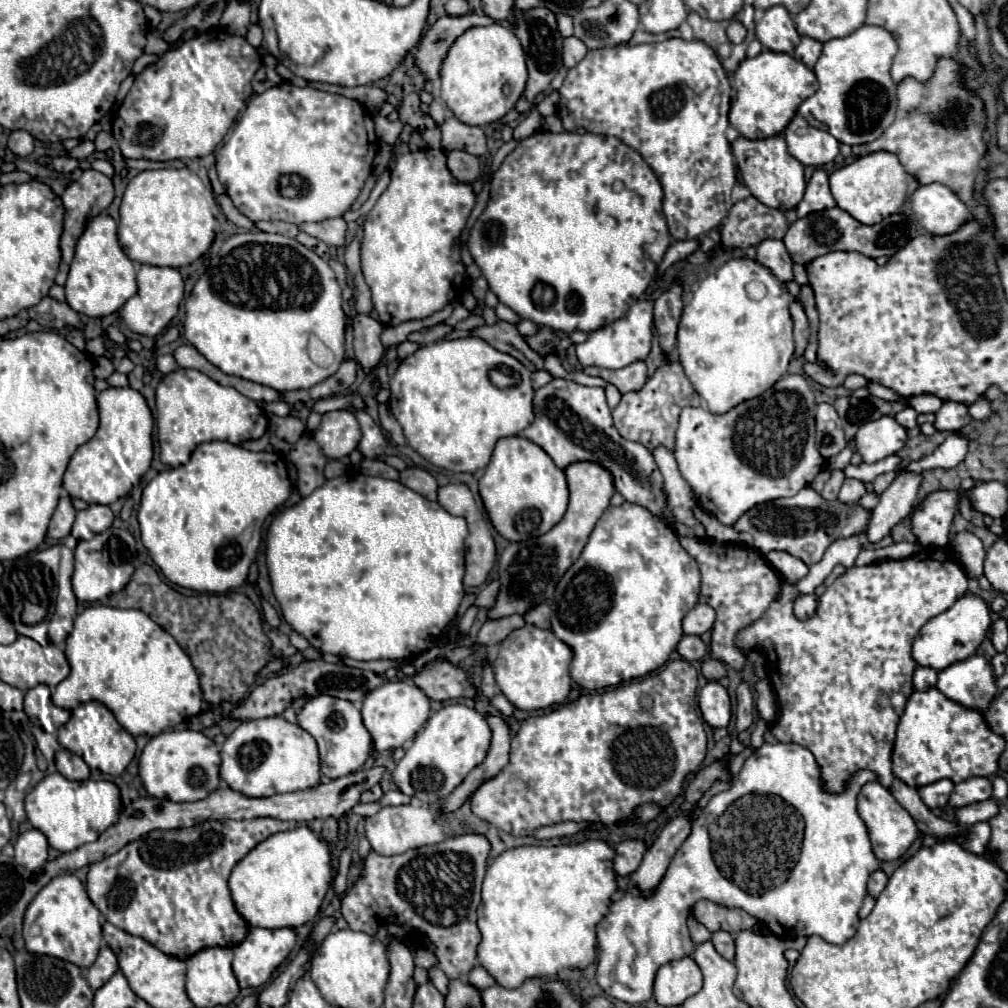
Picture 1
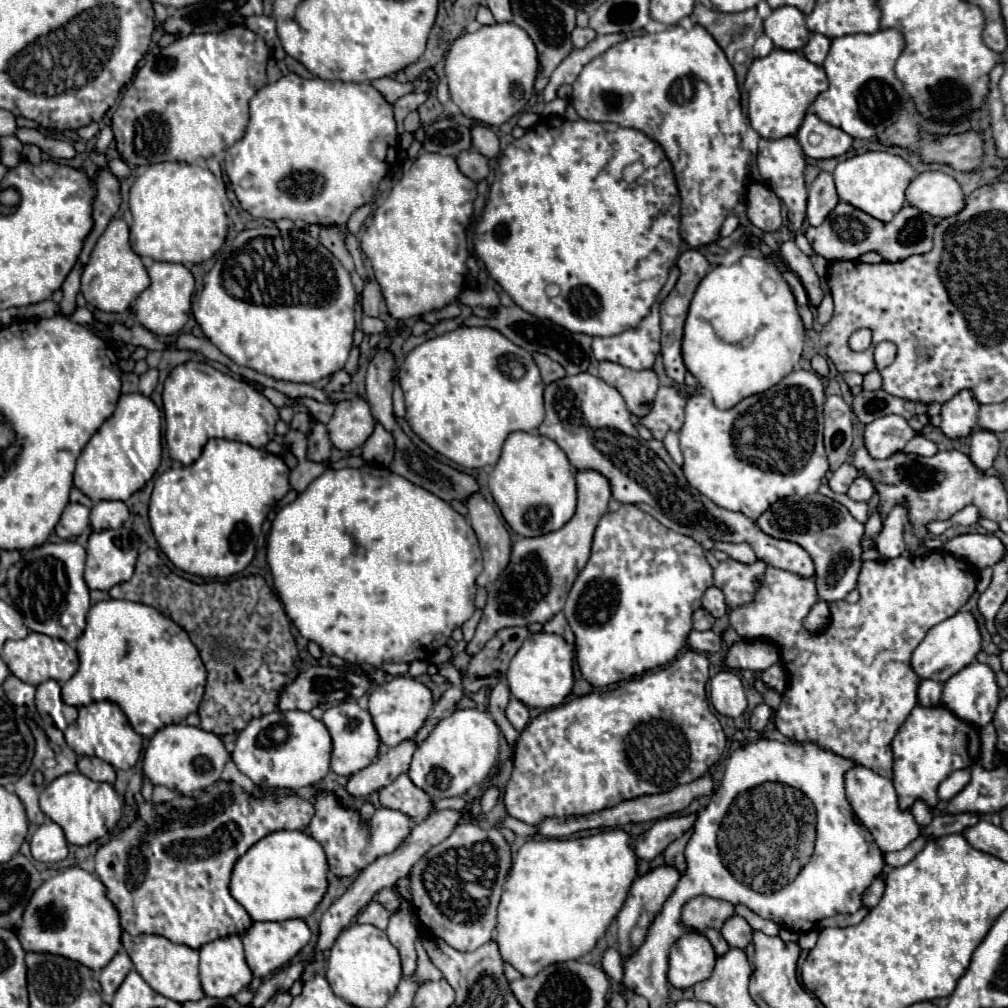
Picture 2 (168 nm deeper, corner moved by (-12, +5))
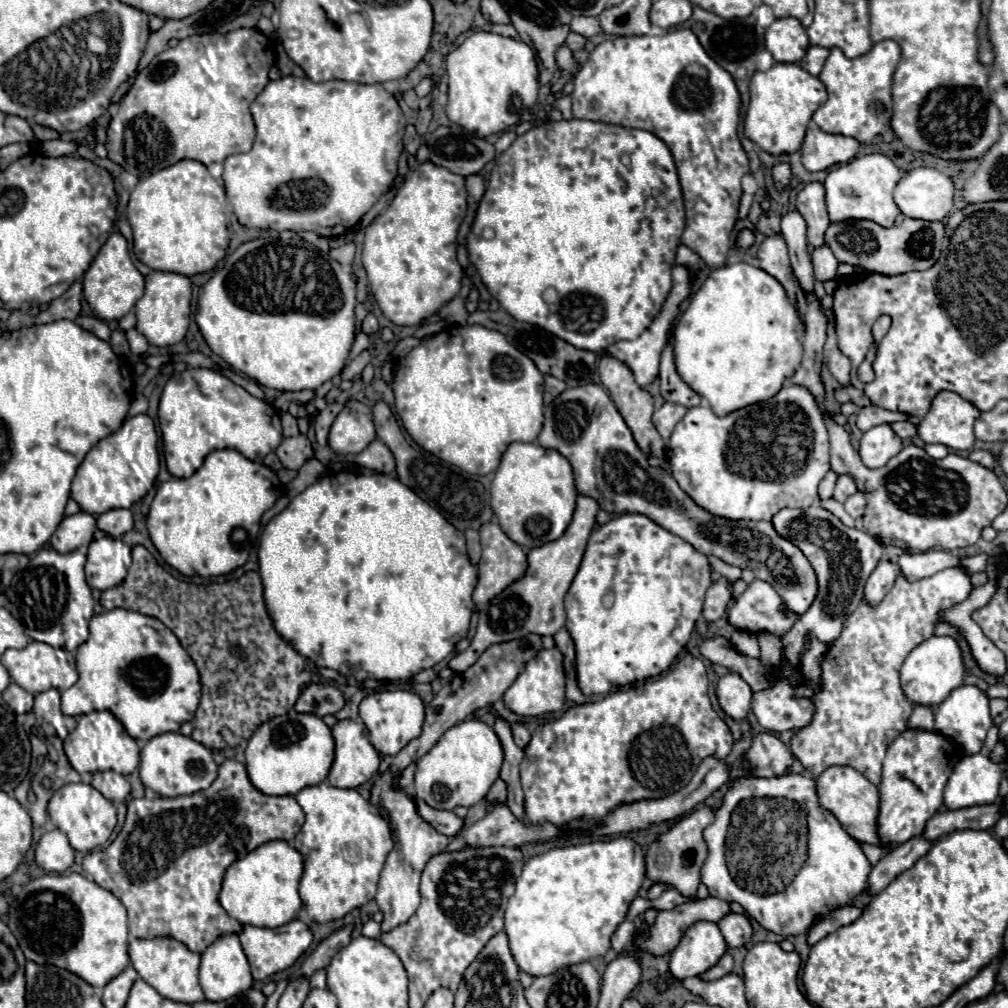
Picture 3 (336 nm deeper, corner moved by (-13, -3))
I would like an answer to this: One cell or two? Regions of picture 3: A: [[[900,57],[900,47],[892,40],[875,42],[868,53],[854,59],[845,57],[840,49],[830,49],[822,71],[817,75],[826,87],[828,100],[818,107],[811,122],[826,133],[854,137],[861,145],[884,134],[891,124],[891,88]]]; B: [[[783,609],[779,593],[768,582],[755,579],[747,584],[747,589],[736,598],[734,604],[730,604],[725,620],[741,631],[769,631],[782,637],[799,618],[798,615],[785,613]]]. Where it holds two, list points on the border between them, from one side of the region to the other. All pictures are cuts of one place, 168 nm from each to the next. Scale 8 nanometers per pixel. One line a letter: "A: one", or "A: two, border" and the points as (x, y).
A: one
B: one

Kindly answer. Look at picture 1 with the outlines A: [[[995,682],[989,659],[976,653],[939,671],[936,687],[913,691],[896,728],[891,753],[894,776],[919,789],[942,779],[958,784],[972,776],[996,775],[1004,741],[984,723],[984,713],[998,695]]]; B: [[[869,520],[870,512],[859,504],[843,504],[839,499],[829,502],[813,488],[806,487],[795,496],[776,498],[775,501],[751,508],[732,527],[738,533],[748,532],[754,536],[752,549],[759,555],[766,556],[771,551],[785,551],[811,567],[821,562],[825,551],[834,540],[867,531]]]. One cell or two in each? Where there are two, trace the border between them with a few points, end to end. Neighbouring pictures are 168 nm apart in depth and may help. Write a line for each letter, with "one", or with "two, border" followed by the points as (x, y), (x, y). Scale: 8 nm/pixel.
A: two, border (936, 686), (952, 701), (971, 709), (976, 709), (983, 715)
B: one

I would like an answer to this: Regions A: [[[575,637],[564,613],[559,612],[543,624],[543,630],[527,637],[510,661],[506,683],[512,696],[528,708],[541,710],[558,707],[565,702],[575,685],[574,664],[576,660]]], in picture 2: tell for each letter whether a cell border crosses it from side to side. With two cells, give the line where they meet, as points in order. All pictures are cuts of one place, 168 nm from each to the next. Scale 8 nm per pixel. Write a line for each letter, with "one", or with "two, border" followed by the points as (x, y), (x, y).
A: two, border (542, 630), (560, 634), (573, 644)

